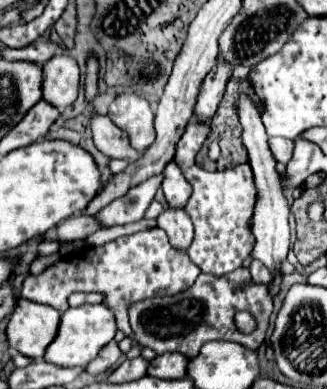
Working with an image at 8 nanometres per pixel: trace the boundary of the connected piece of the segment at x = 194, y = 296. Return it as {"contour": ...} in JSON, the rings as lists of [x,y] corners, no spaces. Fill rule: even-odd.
{"contour":[[[238,267],[236,271],[222,277],[202,273],[192,287],[188,287],[184,293],[178,293],[176,297],[150,297],[148,301],[138,301],[132,305],[132,309],[128,309],[134,339],[142,347],[154,349],[158,355],[178,351],[190,359],[196,357],[200,347],[208,341],[238,341],[248,349],[258,349],[266,339],[273,300],[268,297],[268,289],[264,285],[248,285],[246,289],[238,289],[238,285],[246,283],[248,279],[248,267]],[[236,309],[248,309],[256,317],[258,329],[254,333],[244,335],[234,327]]]}

